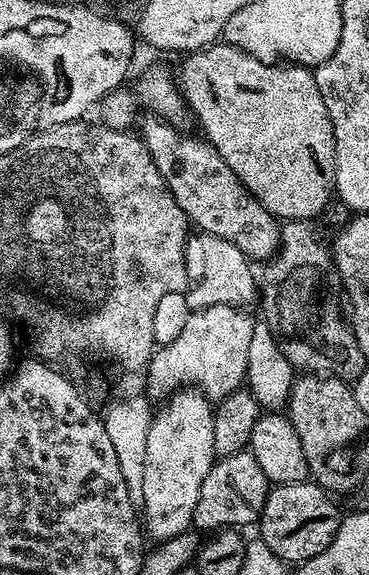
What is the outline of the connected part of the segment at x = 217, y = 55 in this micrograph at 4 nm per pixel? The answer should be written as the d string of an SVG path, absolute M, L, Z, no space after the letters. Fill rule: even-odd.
M226 42L188 53L182 60L177 82L184 103L197 116L204 137L242 184L278 220L319 217L336 193L336 138L314 73L306 65L257 59Z

